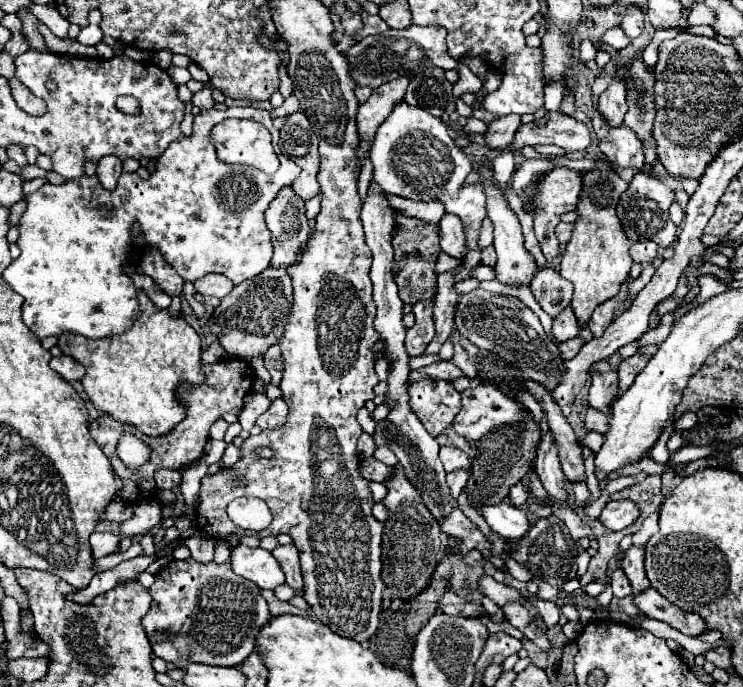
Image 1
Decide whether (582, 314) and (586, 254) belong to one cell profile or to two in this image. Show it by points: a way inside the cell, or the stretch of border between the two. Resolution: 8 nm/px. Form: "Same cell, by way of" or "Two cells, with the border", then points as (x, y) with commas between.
Same cell, by way of (580, 284)

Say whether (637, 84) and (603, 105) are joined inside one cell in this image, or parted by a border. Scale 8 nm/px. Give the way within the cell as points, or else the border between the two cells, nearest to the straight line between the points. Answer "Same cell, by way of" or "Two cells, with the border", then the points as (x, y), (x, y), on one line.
Two cells, with the border (624, 78), (627, 86), (628, 101), (628, 111), (626, 112), (624, 123)

